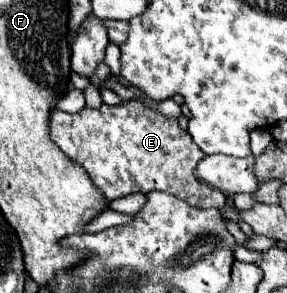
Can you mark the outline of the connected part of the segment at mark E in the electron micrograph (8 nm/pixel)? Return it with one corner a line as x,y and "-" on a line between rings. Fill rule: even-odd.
128,101
116,107
102,103
98,109
84,107
80,113
52,111
50,137
64,151
64,155
86,169
94,185
108,199
120,199
132,193
164,191
192,207
222,209
226,197
202,183
194,169
204,153
194,145
192,137
178,127
176,119
148,111
140,101

